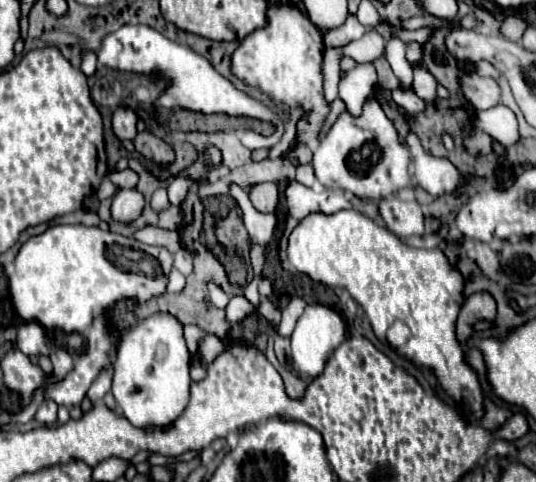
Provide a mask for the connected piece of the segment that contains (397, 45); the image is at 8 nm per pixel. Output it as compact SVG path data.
M398 31L389 42L387 42L387 48L385 48L385 58L393 70L393 74L401 80L403 88L409 90L411 88L411 82L413 82L413 70L409 68L407 60L405 60L405 44L406 41L413 40L413 33L402 33Z

